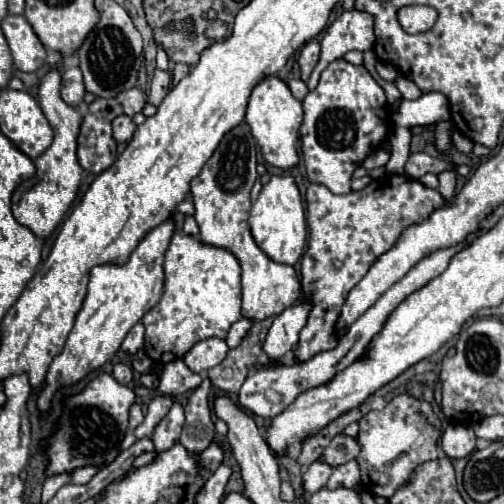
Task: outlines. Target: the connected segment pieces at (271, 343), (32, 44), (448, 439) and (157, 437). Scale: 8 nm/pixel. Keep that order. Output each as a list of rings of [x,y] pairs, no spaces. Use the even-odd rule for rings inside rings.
[[[298,302],[296,306],[290,306],[276,316],[262,344],[262,350],[270,362],[280,360],[298,344],[298,334],[308,320],[308,310],[310,306],[306,302]]]
[[[8,14],[2,20],[2,32],[12,52],[14,66],[22,72],[34,72],[46,64],[46,48],[34,34],[24,16]]]
[[[450,424],[442,434],[442,450],[450,460],[466,458],[476,450],[476,434],[470,424]]]
[[[174,402],[170,412],[162,418],[162,422],[154,430],[152,442],[156,446],[156,452],[168,450],[180,438],[182,424],[184,424],[184,408],[182,408],[182,404]]]

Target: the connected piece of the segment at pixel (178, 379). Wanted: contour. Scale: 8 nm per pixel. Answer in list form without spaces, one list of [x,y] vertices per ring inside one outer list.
[[[178,358],[164,366],[164,372],[162,372],[162,378],[156,390],[158,394],[164,394],[164,396],[182,396],[182,394],[196,390],[202,381],[200,374],[190,372],[186,364]]]

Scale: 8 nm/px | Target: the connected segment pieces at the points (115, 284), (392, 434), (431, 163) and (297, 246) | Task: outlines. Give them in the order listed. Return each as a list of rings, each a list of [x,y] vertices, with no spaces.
[[[172,220],[162,222],[138,244],[138,248],[132,252],[130,260],[124,266],[104,264],[104,266],[92,268],[88,294],[84,298],[82,310],[76,316],[74,328],[68,334],[64,350],[52,360],[46,376],[46,386],[38,396],[36,406],[42,416],[50,412],[52,396],[58,392],[58,388],[74,386],[80,380],[84,380],[90,372],[110,362],[118,352],[122,340],[130,332],[130,328],[138,324],[150,308],[158,304],[158,300],[162,298],[162,286],[164,286],[164,272],[162,272],[164,252],[170,244],[172,232],[174,232]]]
[[[402,394],[396,396],[386,408],[370,410],[358,424],[360,432],[356,440],[362,450],[356,462],[362,472],[364,488],[376,496],[390,498],[398,488],[408,484],[416,466],[438,458],[440,424],[428,402]]]
[[[410,154],[404,172],[408,172],[410,178],[420,180],[424,174],[432,172],[432,174],[440,174],[444,170],[456,170],[456,164],[442,160],[442,158],[434,158],[428,154]]]
[[[290,174],[272,176],[270,182],[264,184],[258,200],[252,204],[248,224],[250,224],[250,230],[252,230],[256,244],[274,262],[296,264],[302,258],[304,248],[306,248],[308,228],[306,228],[306,214],[304,214],[304,206],[302,206],[302,196],[300,196],[300,190]]]

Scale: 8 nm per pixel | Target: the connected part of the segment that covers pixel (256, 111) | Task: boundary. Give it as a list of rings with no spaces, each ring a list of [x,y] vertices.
[[[266,76],[250,94],[248,110],[246,110],[246,122],[250,124],[252,136],[256,138],[262,156],[268,164],[288,170],[298,162],[296,152],[296,140],[298,130],[302,126],[302,104],[292,96],[288,84],[280,80],[278,76]]]

